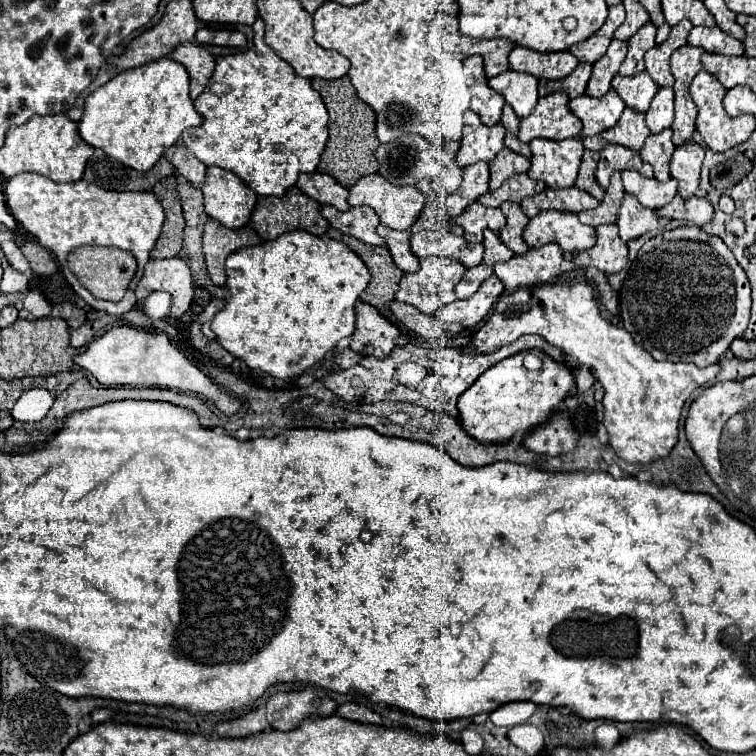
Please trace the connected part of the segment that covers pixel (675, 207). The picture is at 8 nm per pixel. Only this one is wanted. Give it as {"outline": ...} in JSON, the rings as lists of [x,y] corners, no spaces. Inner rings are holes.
{"outline":[[[676,195],[672,199],[672,203],[666,205],[666,207],[662,207],[662,209],[658,209],[656,215],[658,217],[668,217],[668,219],[680,219],[680,221],[686,221],[688,225],[702,227],[704,223],[708,223],[712,219],[714,207],[704,197],[682,199],[680,195]]]}

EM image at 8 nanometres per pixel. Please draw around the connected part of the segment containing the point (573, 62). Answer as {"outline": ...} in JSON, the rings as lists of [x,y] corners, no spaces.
{"outline":[[[514,47],[510,53],[510,69],[530,73],[538,79],[564,79],[578,65],[578,59],[570,51],[538,53],[526,47]]]}

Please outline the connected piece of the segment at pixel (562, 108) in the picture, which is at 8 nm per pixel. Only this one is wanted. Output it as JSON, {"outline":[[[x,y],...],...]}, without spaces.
{"outline":[[[554,93],[538,99],[534,111],[520,121],[518,139],[522,143],[530,143],[536,137],[542,139],[568,139],[580,137],[582,121],[570,113],[566,93]]]}

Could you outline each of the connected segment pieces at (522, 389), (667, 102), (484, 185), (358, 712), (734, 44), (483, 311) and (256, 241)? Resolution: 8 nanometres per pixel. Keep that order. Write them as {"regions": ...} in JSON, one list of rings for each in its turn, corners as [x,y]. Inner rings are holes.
{"regions":[[[[542,351],[516,353],[492,365],[470,389],[466,389],[458,399],[460,423],[466,433],[482,443],[504,443],[518,433],[526,435],[538,425],[544,425],[560,403],[574,393],[576,377],[566,363],[560,363]]],[[[668,87],[658,89],[658,93],[654,95],[650,109],[644,113],[646,117],[646,125],[652,133],[660,133],[664,129],[668,129],[674,121],[674,91]]],[[[478,161],[474,165],[464,167],[464,179],[460,189],[446,197],[446,209],[450,217],[458,217],[464,213],[464,209],[474,203],[480,195],[488,191],[488,181],[490,181],[490,167],[484,161]]],[[[344,703],[338,707],[336,715],[344,717],[344,719],[350,719],[350,721],[356,721],[356,723],[368,723],[368,725],[382,725],[382,717],[378,713],[374,713],[372,709],[368,707],[362,707],[362,705],[356,705],[356,703]]],[[[692,27],[688,43],[694,47],[702,47],[708,53],[718,55],[742,55],[744,45],[734,37],[726,35],[720,27]]],[[[490,275],[470,299],[458,299],[442,307],[436,317],[444,323],[460,323],[466,329],[478,327],[492,313],[502,291],[502,281],[496,275]]],[[[210,219],[204,227],[204,259],[208,273],[214,281],[214,285],[226,283],[226,271],[224,263],[226,257],[242,247],[260,245],[260,237],[250,227],[242,229],[226,229],[218,225],[218,221]]]]}

